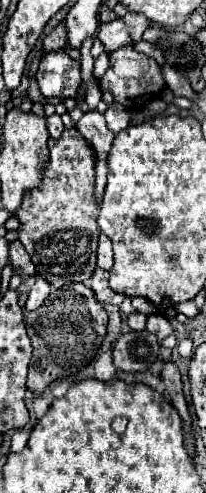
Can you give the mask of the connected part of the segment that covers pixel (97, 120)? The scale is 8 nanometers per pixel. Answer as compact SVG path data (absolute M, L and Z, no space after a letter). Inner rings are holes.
M84 111L80 121L76 123L80 135L92 145L96 153L96 199L102 199L108 175L108 153L114 141L114 133L108 129L104 115L98 111Z

